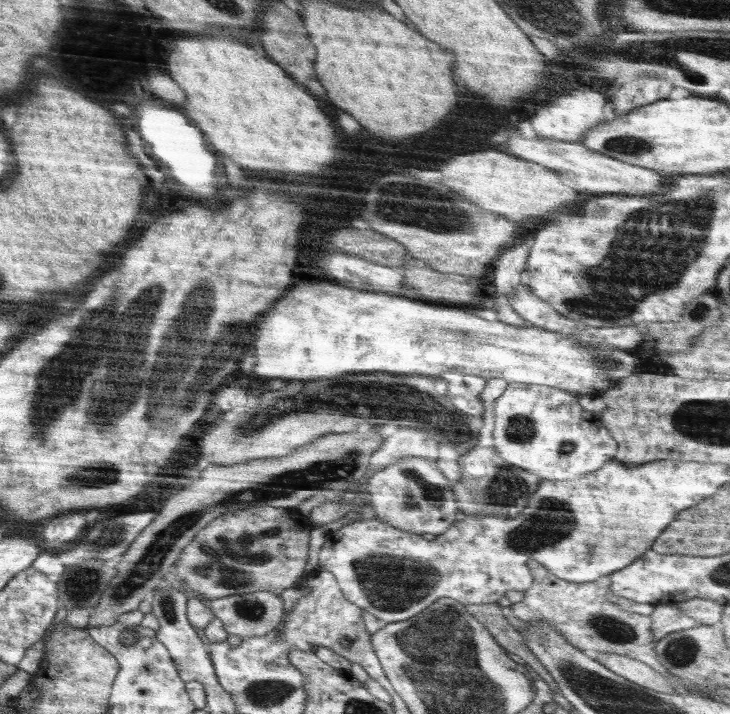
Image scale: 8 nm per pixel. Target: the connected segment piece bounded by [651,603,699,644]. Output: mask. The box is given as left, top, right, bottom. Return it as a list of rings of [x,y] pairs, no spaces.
[[[671,603],[655,605],[651,619],[651,633],[655,638],[655,644],[671,632],[689,629],[699,624],[695,618],[683,615],[679,608]]]

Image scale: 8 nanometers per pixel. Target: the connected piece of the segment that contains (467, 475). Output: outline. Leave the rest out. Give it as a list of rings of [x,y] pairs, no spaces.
[[[494,447],[472,448],[470,452],[460,457],[458,463],[462,468],[462,478],[451,486],[460,512],[476,518],[483,516],[514,518],[526,508],[529,498],[538,488],[540,478],[530,472],[524,472],[522,468],[512,468],[512,464],[504,462]]]

